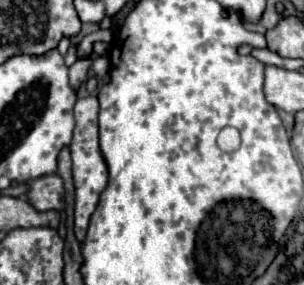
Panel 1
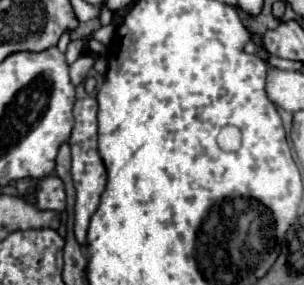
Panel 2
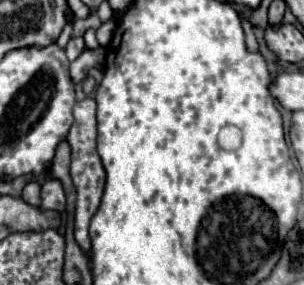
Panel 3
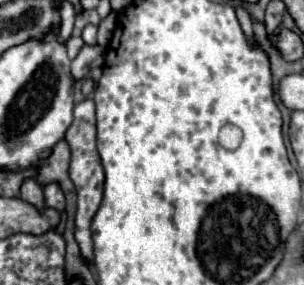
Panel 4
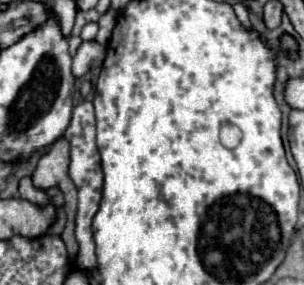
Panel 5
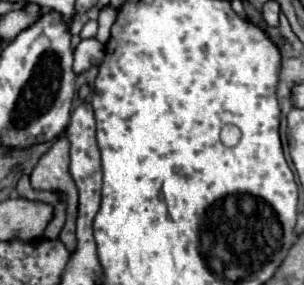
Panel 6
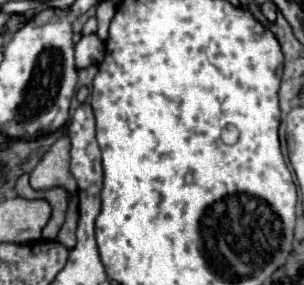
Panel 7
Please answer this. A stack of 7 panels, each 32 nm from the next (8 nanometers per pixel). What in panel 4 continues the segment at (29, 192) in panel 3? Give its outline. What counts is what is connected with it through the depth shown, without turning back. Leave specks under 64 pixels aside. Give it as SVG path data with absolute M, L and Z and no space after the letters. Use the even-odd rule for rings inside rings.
M28 178L24 180L22 184L22 190L20 190L20 196L23 200L37 207L37 200L44 201L43 190L40 184L36 184L34 178Z

